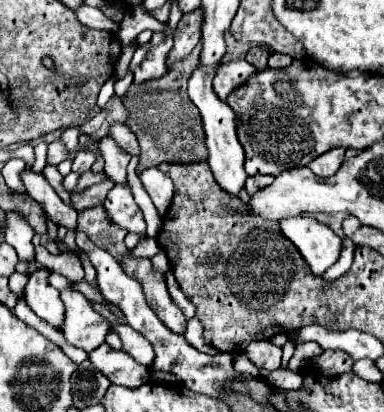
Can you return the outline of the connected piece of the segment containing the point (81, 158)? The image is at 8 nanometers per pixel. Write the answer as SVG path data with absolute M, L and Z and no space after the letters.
M78 150L76 152L76 156L74 156L74 164L72 164L72 170L76 170L76 172L86 172L86 170L90 170L92 168L92 164L94 164L94 156L92 156L92 152L88 152L88 150Z

